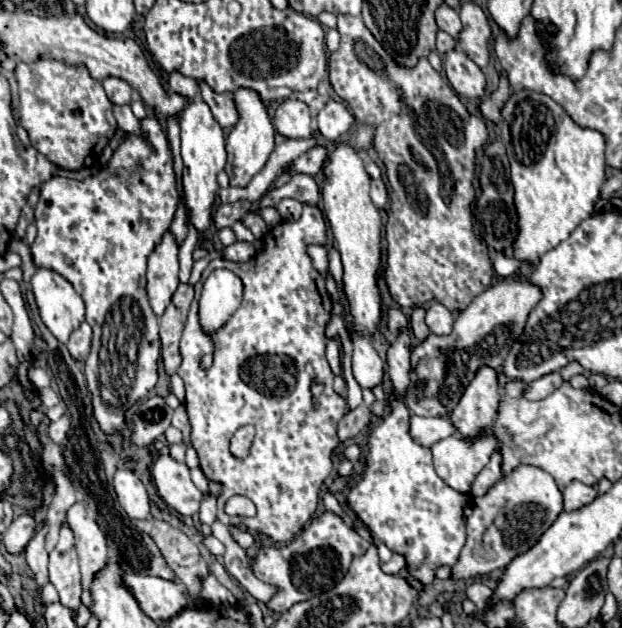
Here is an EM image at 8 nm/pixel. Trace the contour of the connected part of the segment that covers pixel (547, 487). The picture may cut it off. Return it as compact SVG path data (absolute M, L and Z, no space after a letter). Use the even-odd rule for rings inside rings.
M521 464L513 472L503 474L499 482L481 498L475 498L473 514L467 518L467 542L451 566L453 580L467 580L481 574L491 574L499 570L515 558L515 554L523 554L529 550L555 522L555 518L563 512L563 496L551 474L537 466Z

